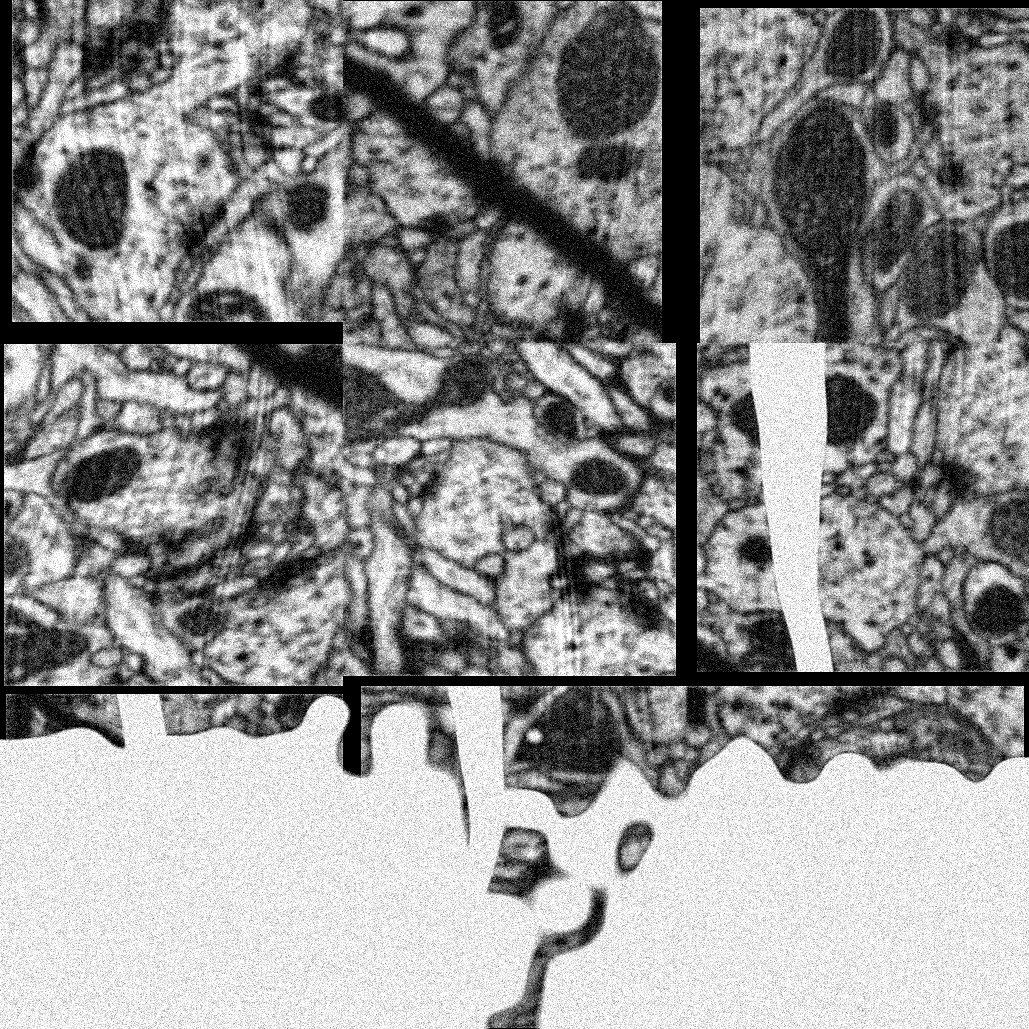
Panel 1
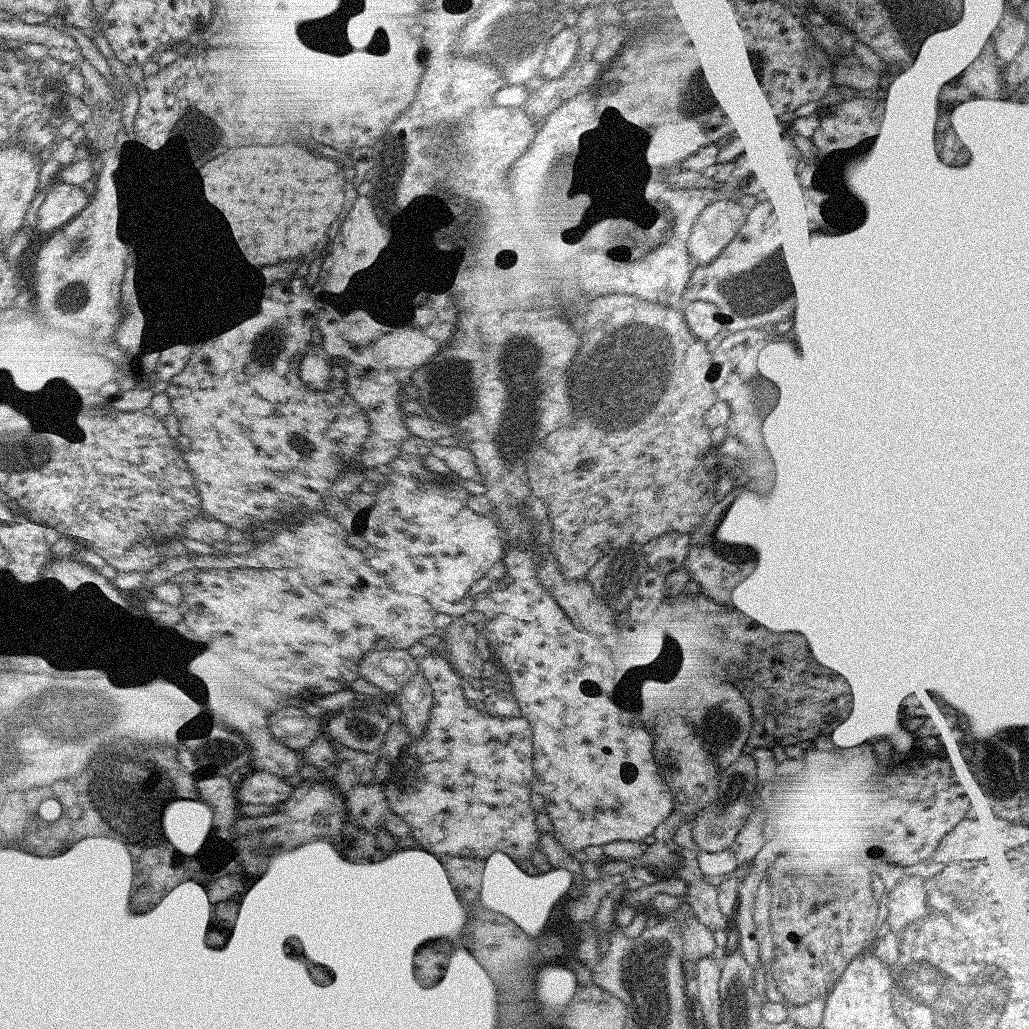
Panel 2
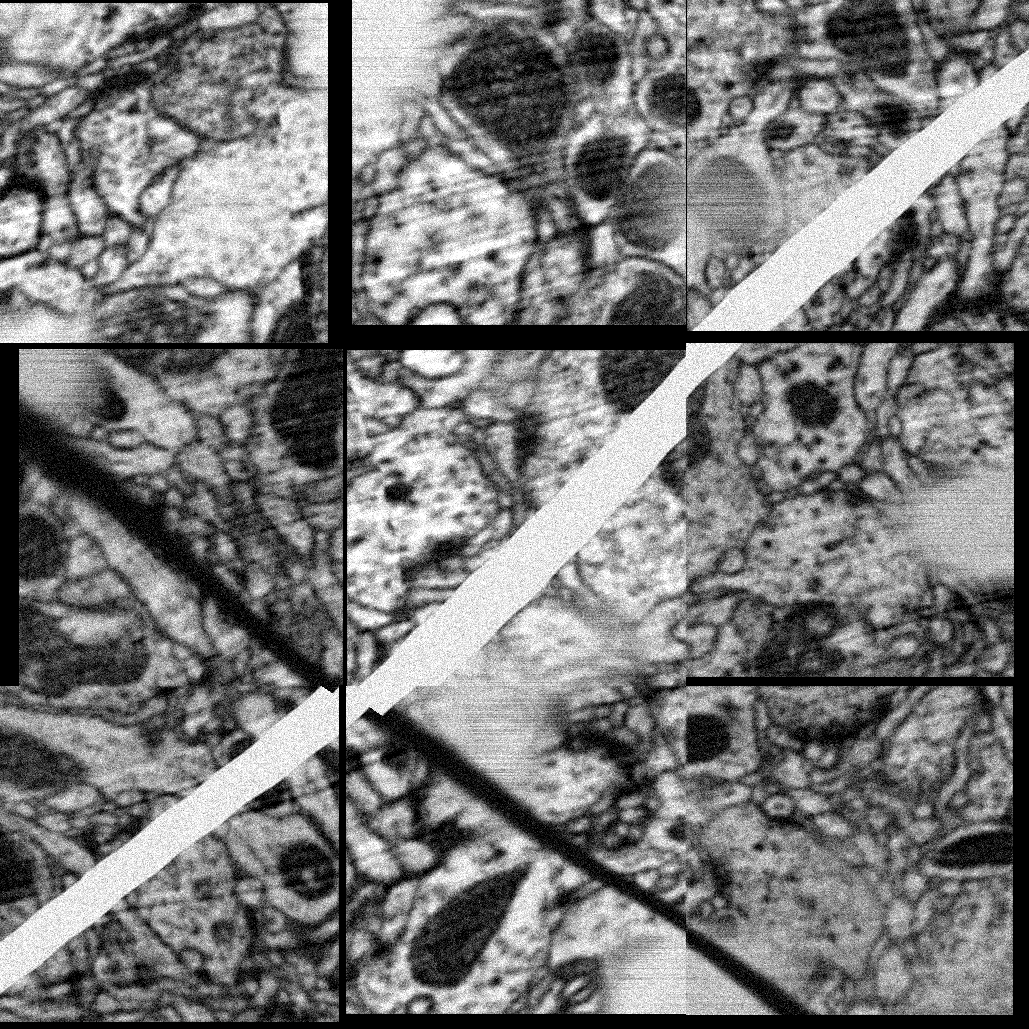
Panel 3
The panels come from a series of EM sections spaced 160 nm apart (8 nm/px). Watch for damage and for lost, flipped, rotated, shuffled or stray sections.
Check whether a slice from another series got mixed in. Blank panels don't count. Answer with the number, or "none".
none

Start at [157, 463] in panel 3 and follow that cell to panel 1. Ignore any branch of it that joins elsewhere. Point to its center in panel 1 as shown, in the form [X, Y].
[72, 351]

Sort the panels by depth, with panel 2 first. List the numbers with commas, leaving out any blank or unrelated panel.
2, 1, 3

